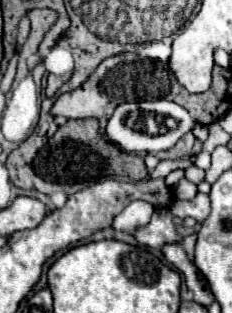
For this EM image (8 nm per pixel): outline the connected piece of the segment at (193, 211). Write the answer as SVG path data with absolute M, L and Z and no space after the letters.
M197 194L193 200L177 200L171 206L171 214L177 218L195 218L197 224L203 224L209 216L209 196Z

